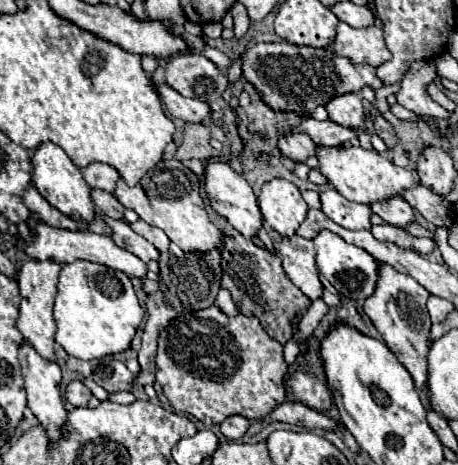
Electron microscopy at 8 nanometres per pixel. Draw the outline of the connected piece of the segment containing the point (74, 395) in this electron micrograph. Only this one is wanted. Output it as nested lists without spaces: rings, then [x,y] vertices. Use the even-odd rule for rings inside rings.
[[[74,380],[66,386],[66,400],[72,404],[72,406],[86,406],[88,400],[90,400],[92,392],[80,382],[80,380]]]

